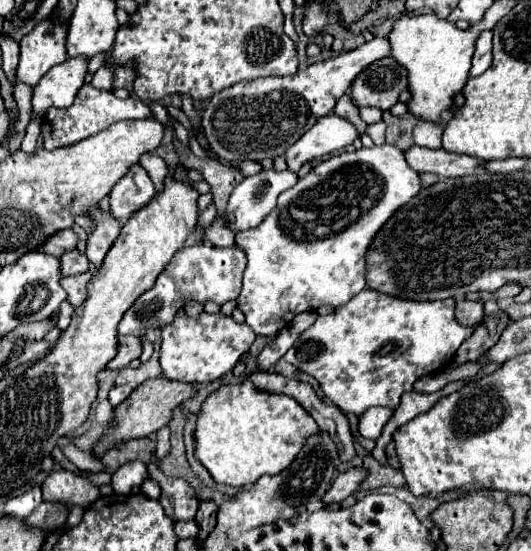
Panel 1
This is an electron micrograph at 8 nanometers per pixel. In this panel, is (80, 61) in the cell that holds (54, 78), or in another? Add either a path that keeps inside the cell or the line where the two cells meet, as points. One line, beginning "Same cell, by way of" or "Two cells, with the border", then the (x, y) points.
Same cell, by way of (73, 80)

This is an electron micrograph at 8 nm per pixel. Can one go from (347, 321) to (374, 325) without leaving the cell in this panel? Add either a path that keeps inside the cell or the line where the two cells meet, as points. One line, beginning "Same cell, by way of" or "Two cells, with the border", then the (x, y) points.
Same cell, by way of (362, 327)

